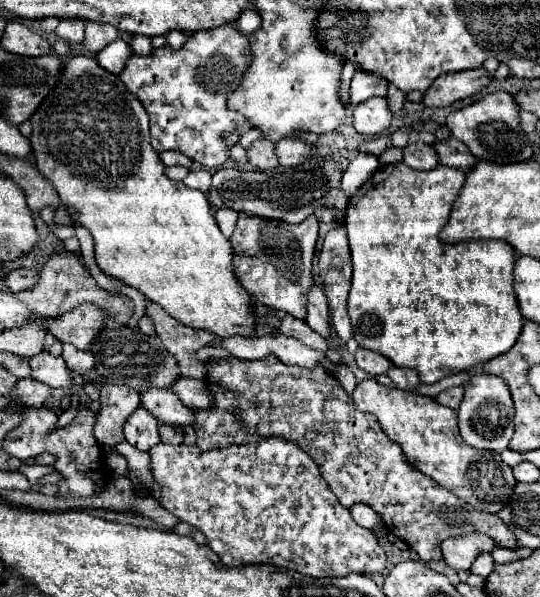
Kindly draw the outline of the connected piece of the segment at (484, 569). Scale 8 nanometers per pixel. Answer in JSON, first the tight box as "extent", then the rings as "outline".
{"extent":[470,553,494,579],"outline":[[[490,553],[478,555],[478,557],[476,557],[476,561],[472,563],[470,571],[472,571],[474,575],[480,575],[480,577],[484,577],[484,579],[486,579],[486,577],[494,571],[494,559],[492,559],[492,555],[490,555]]]}

